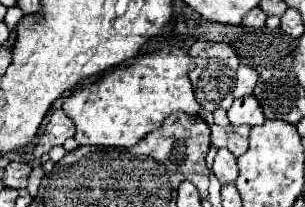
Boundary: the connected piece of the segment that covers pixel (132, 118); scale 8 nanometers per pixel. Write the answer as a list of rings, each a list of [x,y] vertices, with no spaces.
[[[170,46],[144,56],[140,62],[126,68],[118,68],[100,80],[80,86],[66,96],[62,108],[76,124],[76,142],[94,146],[134,146],[148,132],[156,130],[164,118],[176,110],[186,114],[198,114],[200,104],[194,98],[194,90],[188,72],[194,70],[194,62],[186,50]]]

